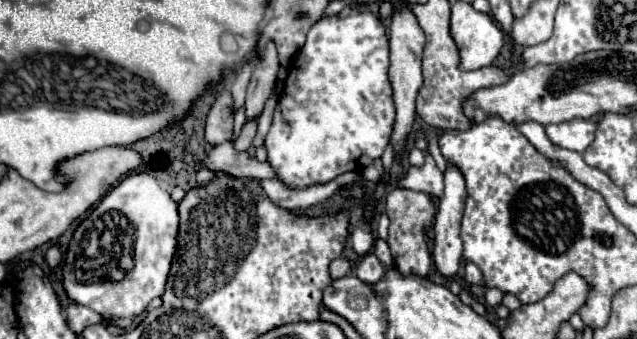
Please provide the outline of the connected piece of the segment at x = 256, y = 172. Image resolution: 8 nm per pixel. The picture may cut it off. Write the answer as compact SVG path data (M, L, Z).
M230 142L212 148L206 154L206 158L196 164L196 170L202 168L208 168L212 172L228 172L232 176L242 178L272 178L272 168L268 168L268 162L258 162L256 158L250 158L246 152L236 152Z

